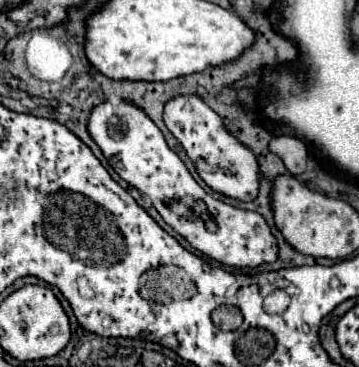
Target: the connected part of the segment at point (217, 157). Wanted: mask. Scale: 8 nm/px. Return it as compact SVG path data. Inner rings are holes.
M175 96L165 104L163 120L167 130L181 142L187 156L193 160L203 182L229 198L249 202L259 193L259 164L243 144L239 144L223 126L221 118L199 96Z

